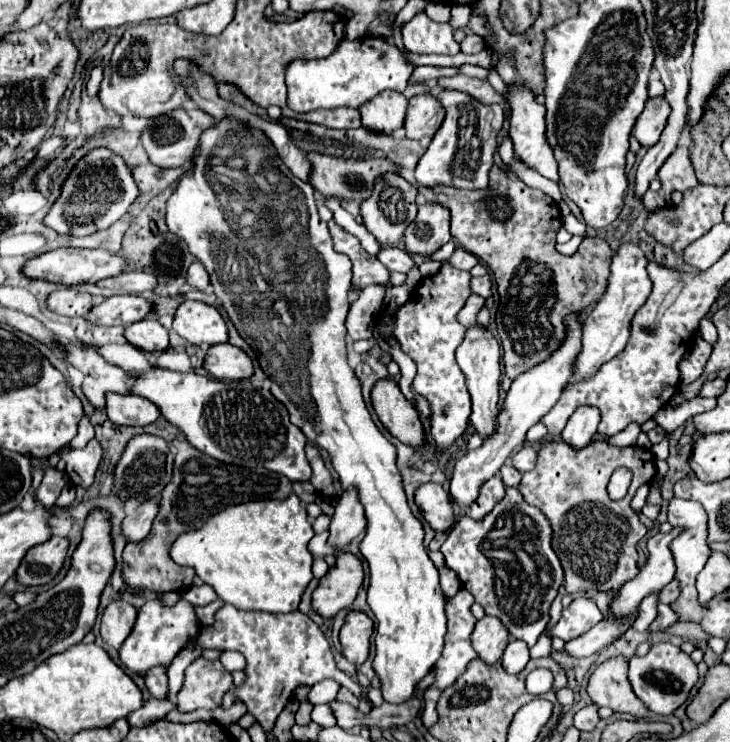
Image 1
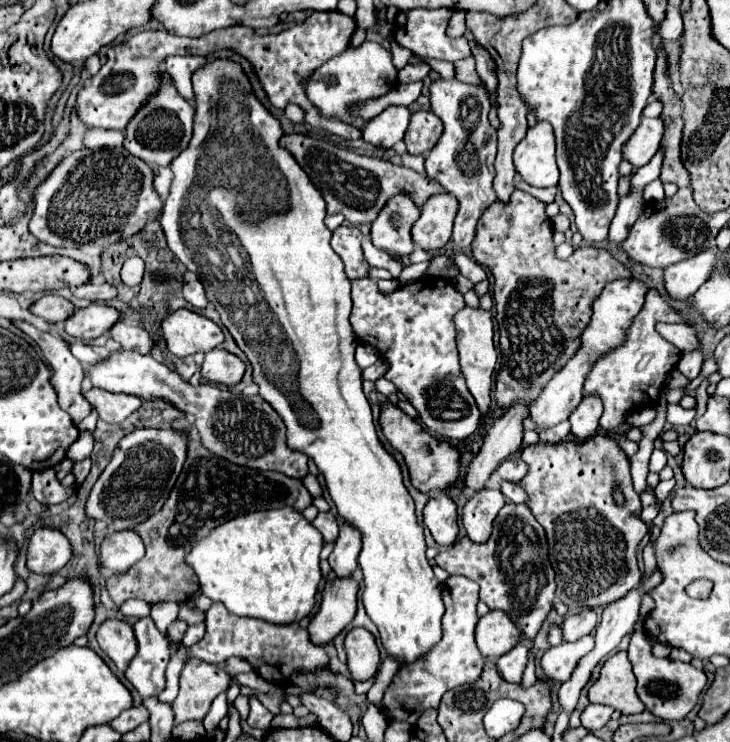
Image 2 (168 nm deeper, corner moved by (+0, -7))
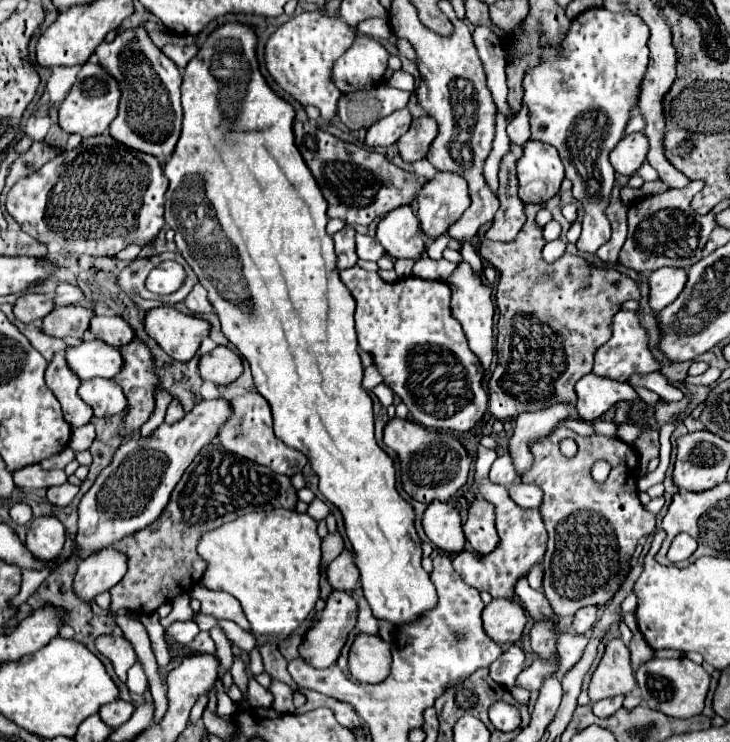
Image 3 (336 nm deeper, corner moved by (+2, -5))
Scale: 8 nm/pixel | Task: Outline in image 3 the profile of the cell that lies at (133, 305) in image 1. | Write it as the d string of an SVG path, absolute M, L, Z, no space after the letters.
M68 305L68 307L54 307L44 319L40 331L50 337L76 337L82 339L82 335L90 327L92 311L80 307L80 305Z

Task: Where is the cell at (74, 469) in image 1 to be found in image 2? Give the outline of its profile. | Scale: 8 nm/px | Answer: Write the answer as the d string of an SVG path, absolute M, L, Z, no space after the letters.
M84 459L84 461L74 461L74 465L72 465L72 475L76 477L76 485L82 485L84 483L84 479L88 477L88 473L90 473L90 467L92 467L92 461L90 459Z

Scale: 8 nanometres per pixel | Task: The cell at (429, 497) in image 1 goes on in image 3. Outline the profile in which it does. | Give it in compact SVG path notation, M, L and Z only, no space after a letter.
M430 503L422 517L422 527L428 539L446 553L460 553L464 551L464 531L460 513L454 509L452 503Z

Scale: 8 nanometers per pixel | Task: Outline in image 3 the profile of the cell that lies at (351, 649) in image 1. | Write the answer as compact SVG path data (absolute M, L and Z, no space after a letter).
M358 635L348 659L348 671L360 683L380 683L390 673L390 643L376 635Z

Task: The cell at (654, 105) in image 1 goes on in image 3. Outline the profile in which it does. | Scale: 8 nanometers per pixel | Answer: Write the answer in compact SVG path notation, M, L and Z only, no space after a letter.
M642 131L626 135L612 149L610 163L614 165L616 173L632 175L646 161L646 151L648 151L648 139L646 139L646 135Z

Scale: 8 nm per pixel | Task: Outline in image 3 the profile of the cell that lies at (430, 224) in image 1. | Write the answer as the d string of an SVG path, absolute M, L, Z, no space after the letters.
M436 171L436 175L418 191L416 201L422 231L430 239L436 239L470 207L468 183L462 175Z

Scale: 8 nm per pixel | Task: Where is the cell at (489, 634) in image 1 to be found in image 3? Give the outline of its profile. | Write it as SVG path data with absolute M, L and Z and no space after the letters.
M492 599L482 611L484 631L502 647L514 645L524 631L526 625L526 609L520 601L514 599Z

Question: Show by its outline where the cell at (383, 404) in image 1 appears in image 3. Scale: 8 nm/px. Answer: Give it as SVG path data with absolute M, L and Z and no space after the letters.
M394 417L384 429L384 443L394 453L398 453L404 491L424 505L432 501L448 503L456 495L456 491L466 483L472 457L454 433L432 431L414 421Z

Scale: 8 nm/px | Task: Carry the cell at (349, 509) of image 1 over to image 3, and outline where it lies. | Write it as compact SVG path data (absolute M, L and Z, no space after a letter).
M342 551L330 565L328 565L328 583L336 591L352 593L358 583L358 567L354 565L354 557L350 551Z

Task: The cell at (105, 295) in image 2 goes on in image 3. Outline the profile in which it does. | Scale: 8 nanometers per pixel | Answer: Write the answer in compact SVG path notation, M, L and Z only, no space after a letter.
M58 283L54 305L74 305L82 297L82 291L70 283Z

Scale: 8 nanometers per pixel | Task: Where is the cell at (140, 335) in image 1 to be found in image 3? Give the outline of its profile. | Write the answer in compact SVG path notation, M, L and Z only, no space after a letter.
M94 315L90 321L90 333L112 347L120 347L134 339L132 327L118 315Z

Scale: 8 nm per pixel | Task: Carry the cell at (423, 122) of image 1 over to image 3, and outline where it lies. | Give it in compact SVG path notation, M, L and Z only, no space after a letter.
M432 117L414 119L410 131L396 143L400 157L408 163L424 159L436 135L438 135L438 123Z

